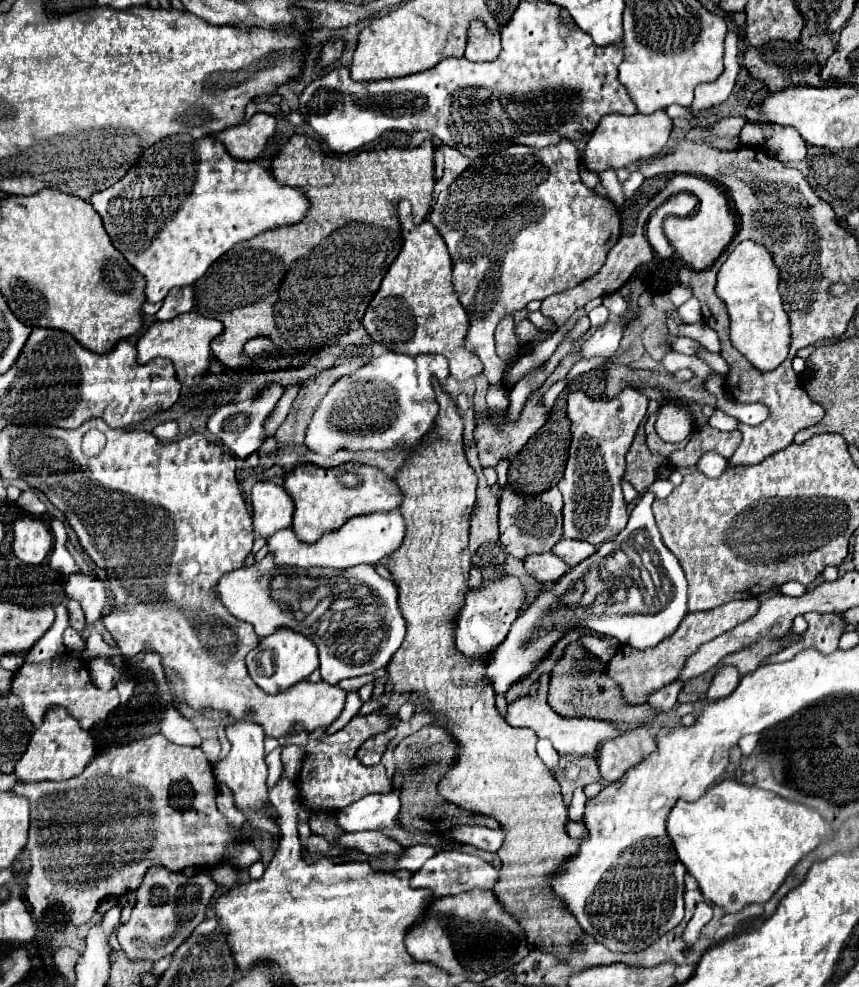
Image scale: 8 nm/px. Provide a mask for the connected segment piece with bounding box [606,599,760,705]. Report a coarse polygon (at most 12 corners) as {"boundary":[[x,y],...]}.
{"boundary":[[758,599],[690,613],[668,639],[618,647],[606,675],[628,705],[672,683],[702,643],[744,623]]}

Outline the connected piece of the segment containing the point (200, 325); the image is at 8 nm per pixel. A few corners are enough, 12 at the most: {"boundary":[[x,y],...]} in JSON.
{"boundary":[[196,311],[156,321],[138,363],[170,359],[180,383],[200,383],[218,319]]}

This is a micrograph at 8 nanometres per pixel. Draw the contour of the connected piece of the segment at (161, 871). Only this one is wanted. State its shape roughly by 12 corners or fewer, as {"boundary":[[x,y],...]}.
{"boundary":[[154,865],[116,937],[158,961],[204,919],[218,885]]}

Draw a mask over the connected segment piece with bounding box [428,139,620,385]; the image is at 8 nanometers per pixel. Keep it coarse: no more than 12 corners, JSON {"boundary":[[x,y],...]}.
{"boundary":[[570,139],[510,145],[428,221],[494,385],[500,319],[594,275],[616,205]]}

